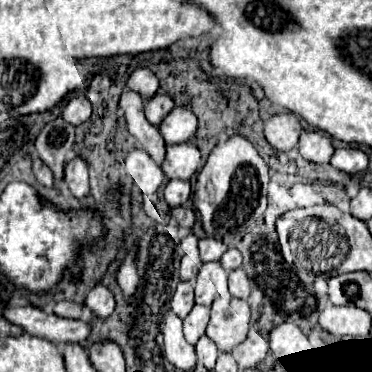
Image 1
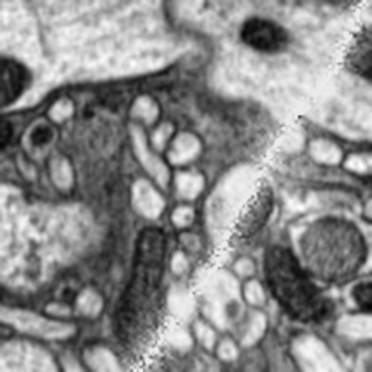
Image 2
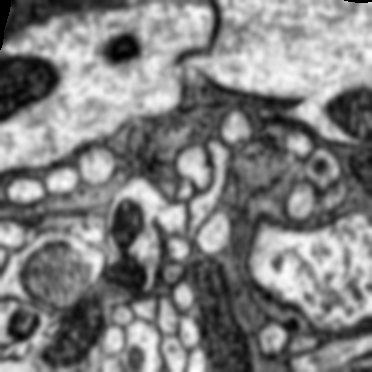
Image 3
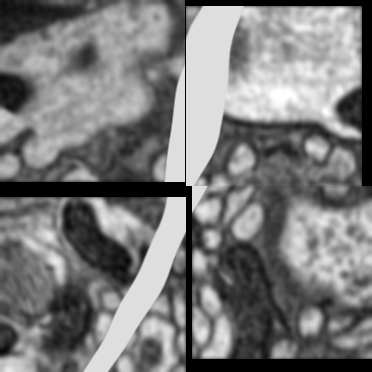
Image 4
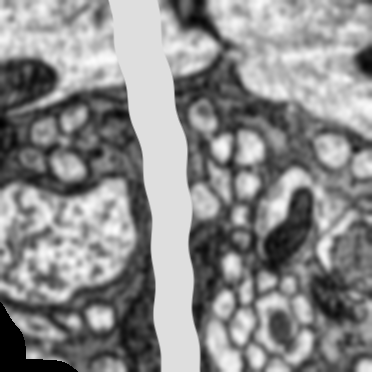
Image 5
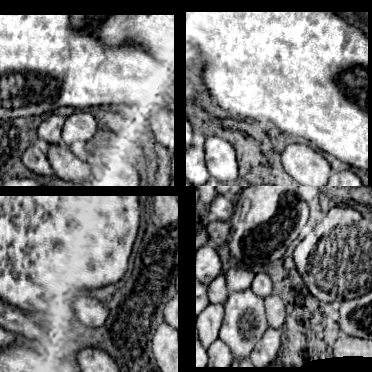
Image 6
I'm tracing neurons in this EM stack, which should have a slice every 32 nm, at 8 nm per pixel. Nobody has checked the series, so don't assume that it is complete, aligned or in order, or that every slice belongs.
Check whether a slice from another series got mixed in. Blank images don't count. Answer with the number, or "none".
none

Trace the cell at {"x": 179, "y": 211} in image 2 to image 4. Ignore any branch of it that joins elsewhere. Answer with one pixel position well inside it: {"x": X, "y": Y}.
{"x": 210, "y": 238}

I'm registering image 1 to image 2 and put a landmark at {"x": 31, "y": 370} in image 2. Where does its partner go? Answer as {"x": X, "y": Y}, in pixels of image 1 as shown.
{"x": 38, "y": 371}

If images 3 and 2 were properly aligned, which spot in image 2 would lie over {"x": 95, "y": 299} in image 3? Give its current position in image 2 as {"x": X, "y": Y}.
{"x": 272, "y": 253}

